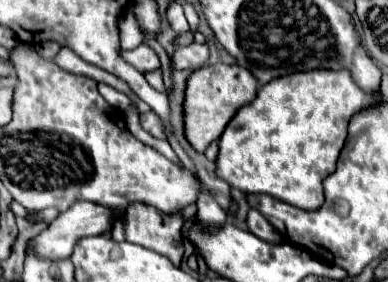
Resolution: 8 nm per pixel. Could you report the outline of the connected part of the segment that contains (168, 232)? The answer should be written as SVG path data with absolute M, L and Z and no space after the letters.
M129 204L125 216L117 220L117 224L113 226L111 236L117 242L133 242L153 252L159 252L161 256L169 258L175 266L179 266L184 256L183 236L181 236L183 224L185 224L183 214L159 214L157 208L151 208L147 204Z

